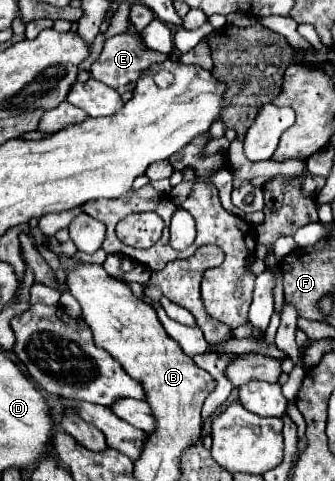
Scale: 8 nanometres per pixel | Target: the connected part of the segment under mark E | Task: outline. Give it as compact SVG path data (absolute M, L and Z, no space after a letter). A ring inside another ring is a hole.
M120 33L106 39L104 49L94 61L90 73L118 93L132 91L144 69L162 63L168 55L146 49L136 33Z

